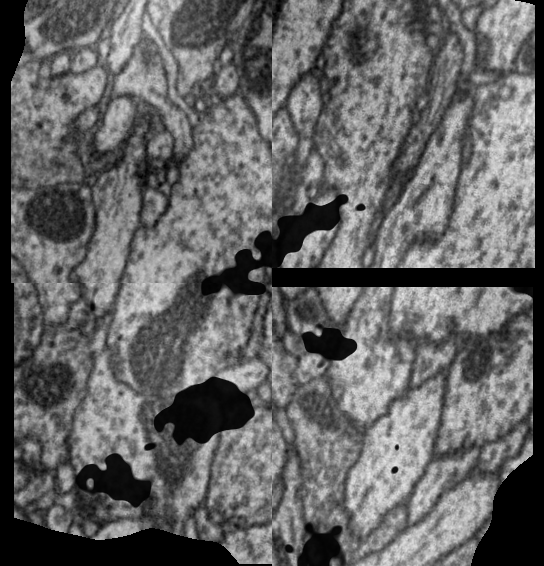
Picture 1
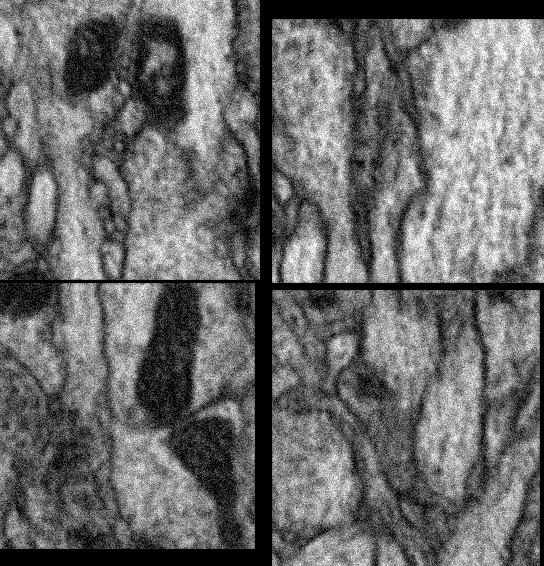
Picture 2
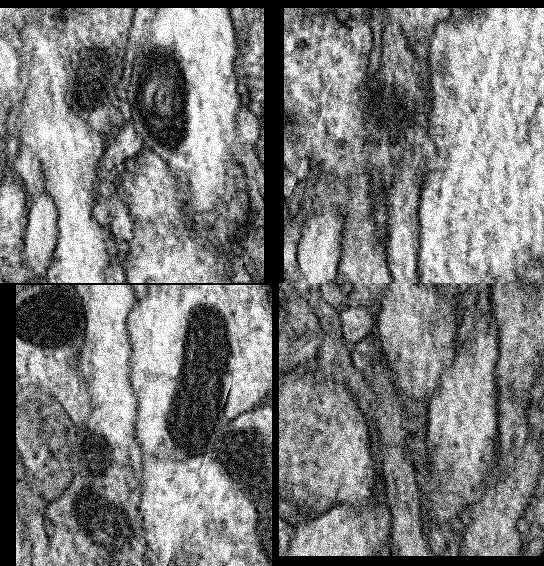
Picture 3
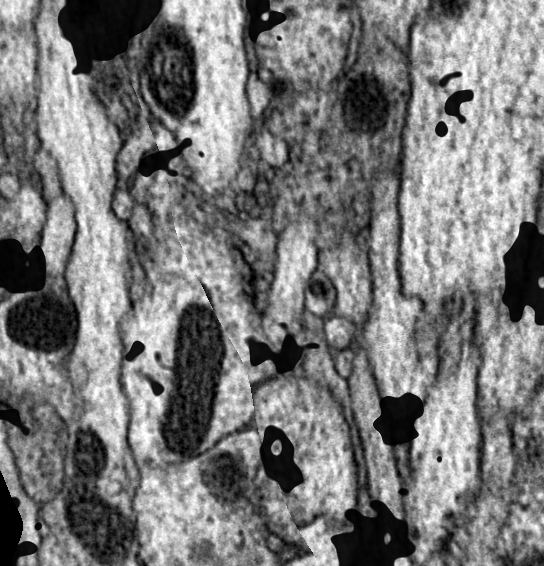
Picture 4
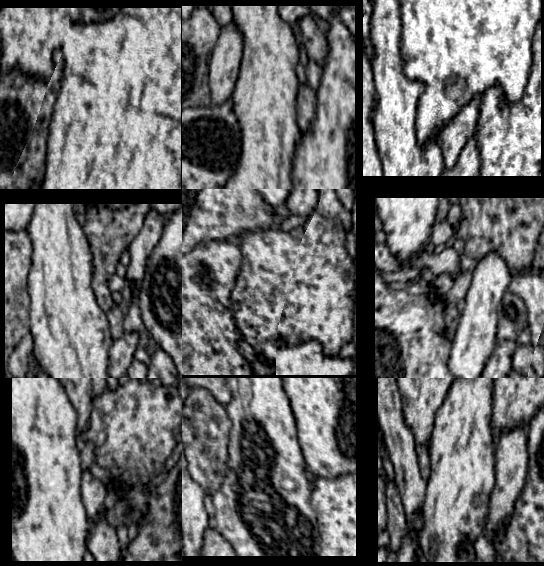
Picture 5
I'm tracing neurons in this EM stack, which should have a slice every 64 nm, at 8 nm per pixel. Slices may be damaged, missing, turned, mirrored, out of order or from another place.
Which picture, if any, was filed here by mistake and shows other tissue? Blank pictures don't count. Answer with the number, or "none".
none

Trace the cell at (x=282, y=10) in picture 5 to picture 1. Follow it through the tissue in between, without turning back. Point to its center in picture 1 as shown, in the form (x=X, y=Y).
(x=161, y=147)

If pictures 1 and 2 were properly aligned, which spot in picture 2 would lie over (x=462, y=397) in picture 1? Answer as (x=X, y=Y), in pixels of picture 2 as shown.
(x=496, y=318)

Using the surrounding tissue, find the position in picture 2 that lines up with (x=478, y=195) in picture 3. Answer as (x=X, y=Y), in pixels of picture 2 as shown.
(x=462, y=216)

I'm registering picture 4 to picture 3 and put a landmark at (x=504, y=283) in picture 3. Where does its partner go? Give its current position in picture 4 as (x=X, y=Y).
(x=489, y=292)

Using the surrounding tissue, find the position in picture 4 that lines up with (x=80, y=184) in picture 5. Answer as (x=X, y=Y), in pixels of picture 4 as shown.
(x=437, y=187)

